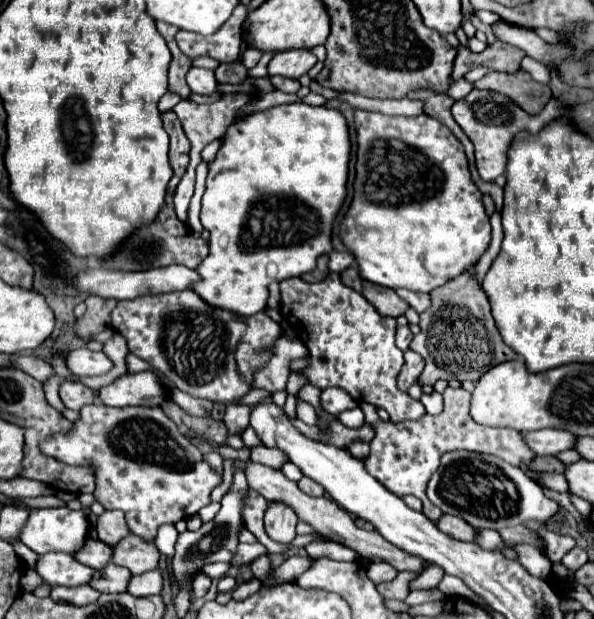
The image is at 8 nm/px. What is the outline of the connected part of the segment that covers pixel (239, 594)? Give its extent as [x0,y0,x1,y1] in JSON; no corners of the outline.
[231,577,261,601]

